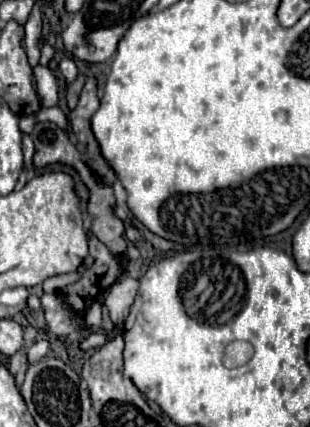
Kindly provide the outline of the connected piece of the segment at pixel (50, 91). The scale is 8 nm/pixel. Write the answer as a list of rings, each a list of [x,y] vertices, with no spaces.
[[[46,66],[34,68],[34,86],[40,96],[42,108],[52,108],[58,104],[58,82],[50,68],[46,68]]]

